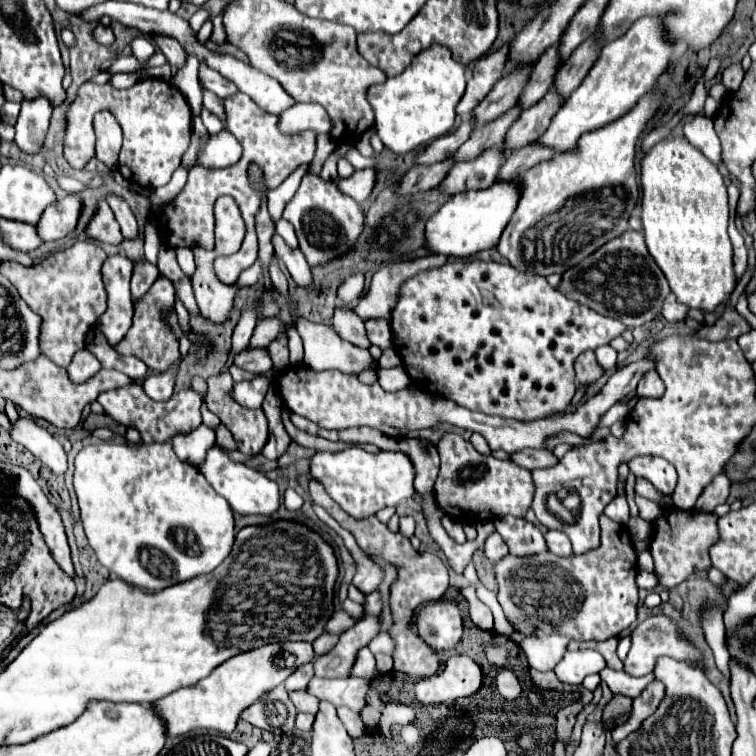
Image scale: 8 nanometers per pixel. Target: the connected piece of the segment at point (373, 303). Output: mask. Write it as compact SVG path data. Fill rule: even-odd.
M427 254L417 260L409 262L389 262L381 270L373 274L371 288L369 292L359 300L359 304L353 308L363 320L367 318L391 318L393 306L397 304L397 294L399 286L403 280L409 276L427 270L427 268L437 268L447 262L447 256L443 254Z

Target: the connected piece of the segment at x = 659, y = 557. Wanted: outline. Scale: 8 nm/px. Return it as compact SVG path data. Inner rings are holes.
M675 506L663 508L657 522L653 522L653 538L649 552L655 560L659 584L667 590L679 586L697 570L707 570L709 546L717 542L717 516L711 512L685 512Z

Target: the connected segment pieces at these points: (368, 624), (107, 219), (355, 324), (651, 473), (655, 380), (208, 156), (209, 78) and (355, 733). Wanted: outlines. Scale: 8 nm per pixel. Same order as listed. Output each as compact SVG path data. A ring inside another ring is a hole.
M365 616L339 636L337 646L315 660L315 675L321 678L347 677L359 648L379 634L379 616Z
M105 200L99 202L99 210L93 216L93 220L89 222L85 232L89 238L95 238L95 240L111 244L111 246L119 246L123 242L123 234L119 230L119 224L113 216L113 210L109 208L109 204Z
M337 306L335 308L335 316L333 316L333 328L335 332L343 338L343 340L349 340L353 342L355 346L361 346L361 348L369 348L369 340L365 336L365 326L363 326L363 320L347 306Z
M637 456L629 460L629 468L636 477L647 478L665 496L671 496L677 486L676 469L663 458Z
M655 370L651 372L645 372L637 384L637 396L651 396L651 398L657 398L657 396L663 396L663 382L659 378L659 374Z
M221 130L219 134L209 136L207 146L201 150L197 164L207 168L225 168L237 164L239 158L241 158L241 144L231 132Z
M201 64L201 68L199 68L199 78L201 78L203 86L207 90L211 90L213 94L217 94L221 100L225 100L225 98L229 98L229 96L239 92L239 88L233 82L229 82L227 78L223 78L221 74L217 74L215 70L211 70L205 64Z
M339 706L339 708L337 708L337 714L339 714L339 718L341 718L343 726L347 728L349 736L359 738L359 736L363 736L363 734L365 734L365 726L363 726L363 722L361 722L359 714L355 714L353 710L349 710L349 708L345 708L345 706Z

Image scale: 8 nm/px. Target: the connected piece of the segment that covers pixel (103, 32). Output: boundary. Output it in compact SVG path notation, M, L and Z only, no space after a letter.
M99 24L99 26L93 30L93 38L95 38L99 44L103 44L103 46L109 46L109 44L115 42L113 30L111 30L109 26L103 26L103 24Z

